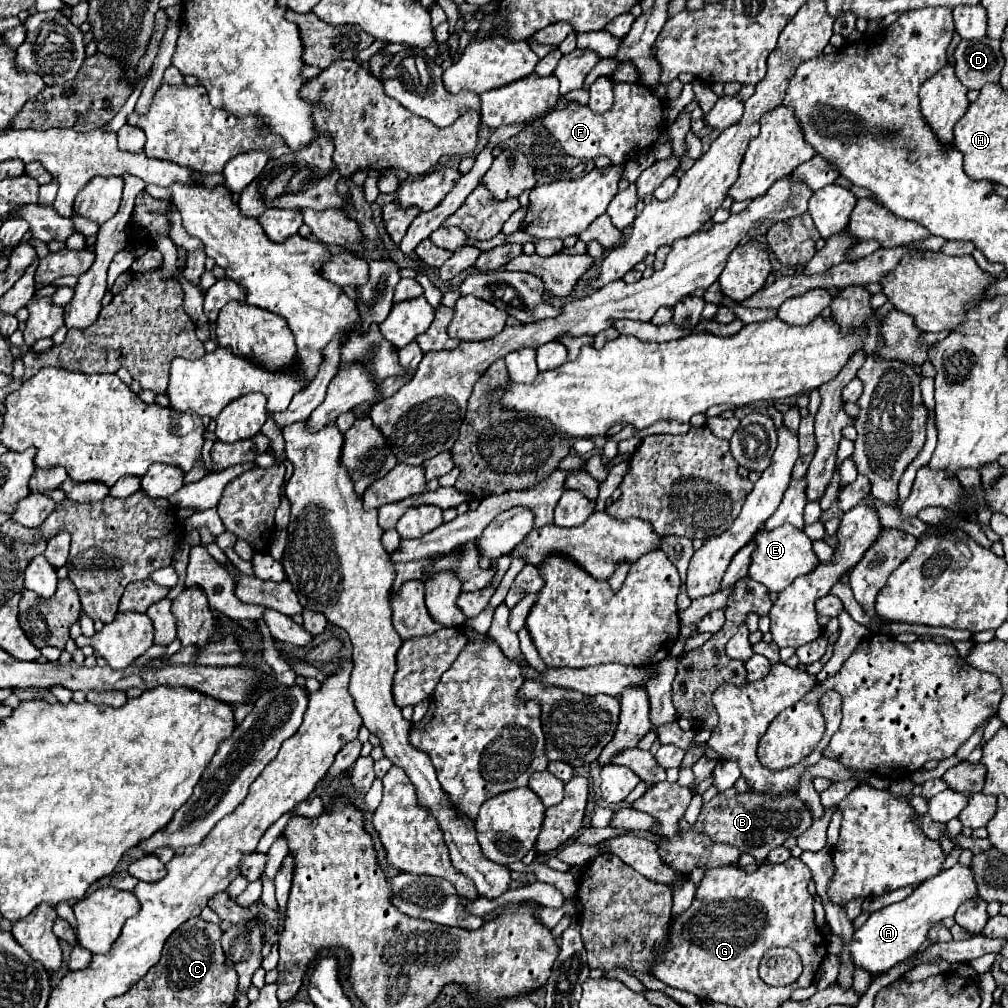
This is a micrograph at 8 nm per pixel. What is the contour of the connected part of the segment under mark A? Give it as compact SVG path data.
M955 864L953 868L941 872L939 876L923 882L919 888L915 888L915 892L909 898L873 912L869 920L859 930L855 930L849 942L851 962L857 968L867 970L871 976L887 972L897 962L911 956L927 940L931 924L941 922L947 916L953 916L965 900L975 896L977 896L977 886L971 868Z

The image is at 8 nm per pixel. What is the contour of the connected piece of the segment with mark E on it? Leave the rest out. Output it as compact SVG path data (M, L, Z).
M779 526L775 530L759 530L753 538L755 550L751 554L749 576L763 584L769 592L781 592L787 588L797 576L815 570L819 558L811 550L811 540L805 536L803 530L795 530L795 526Z

